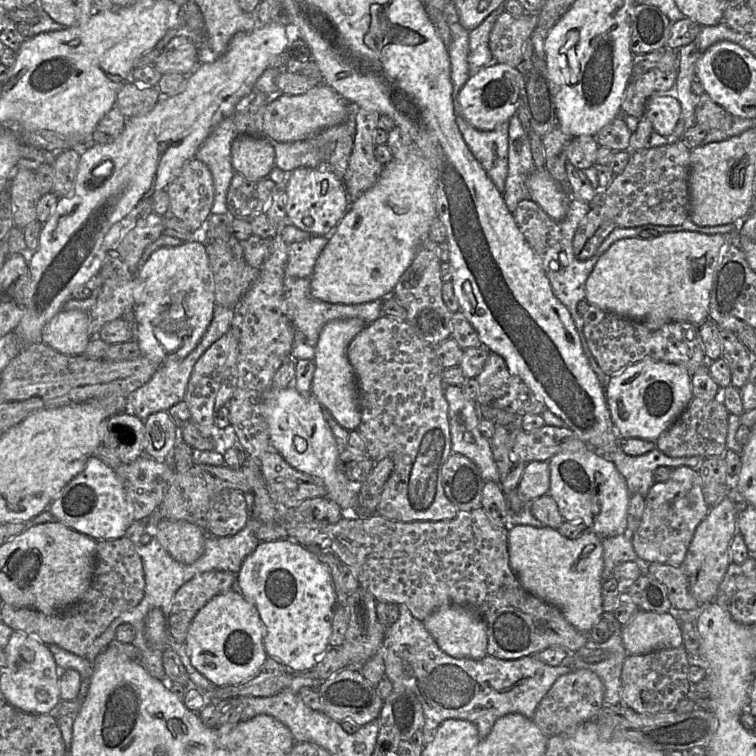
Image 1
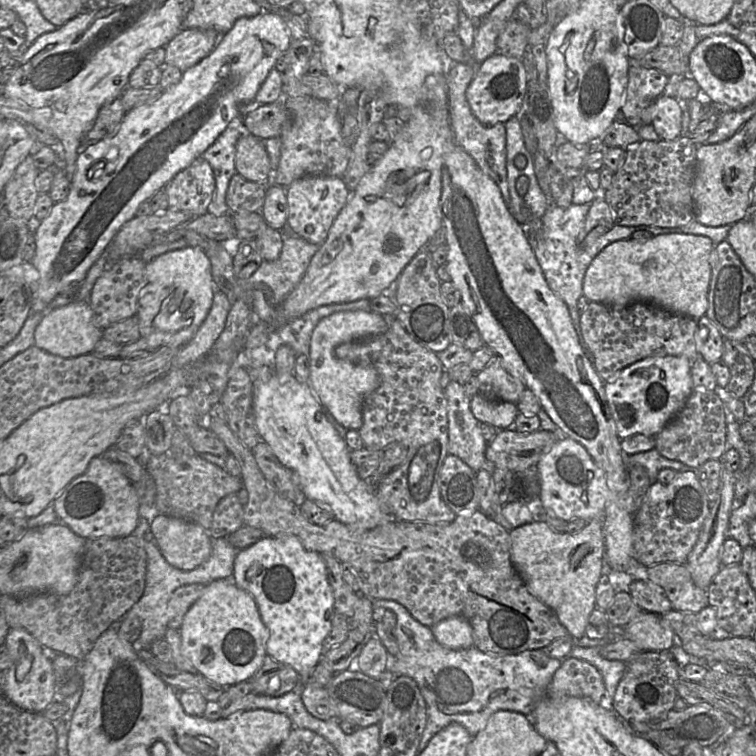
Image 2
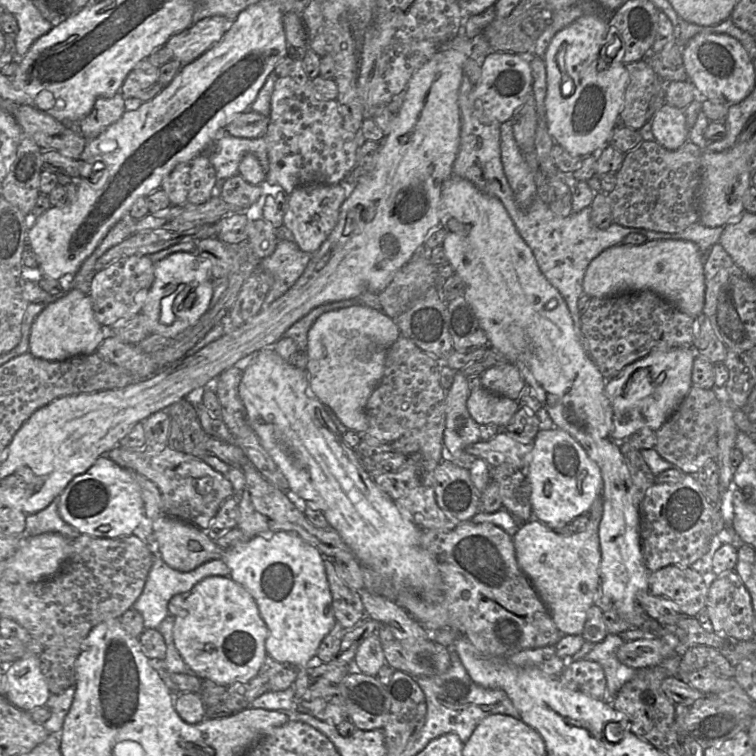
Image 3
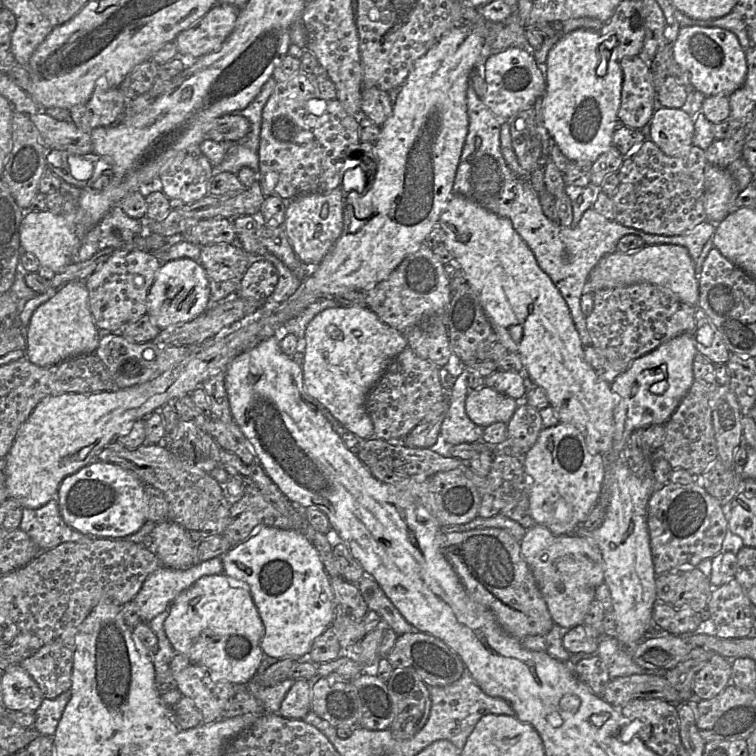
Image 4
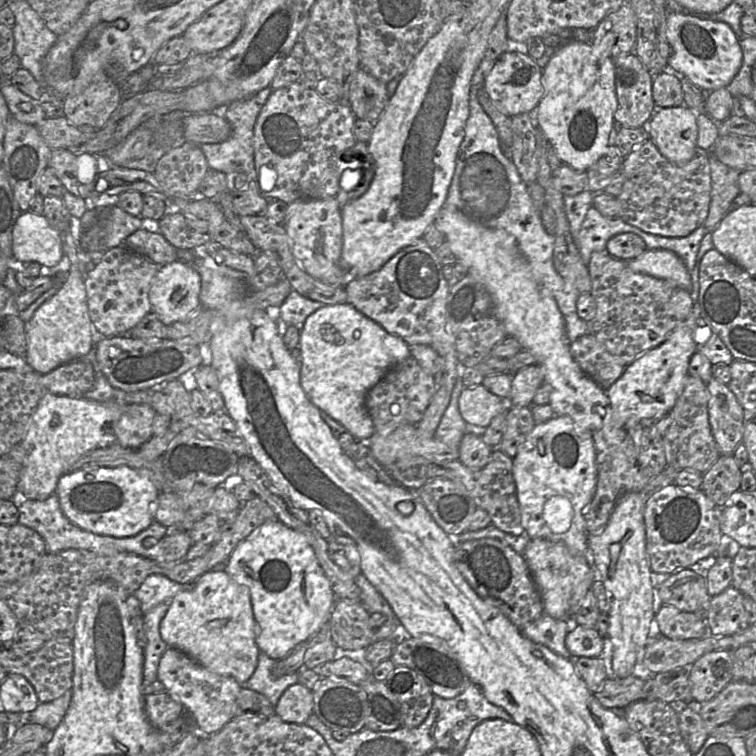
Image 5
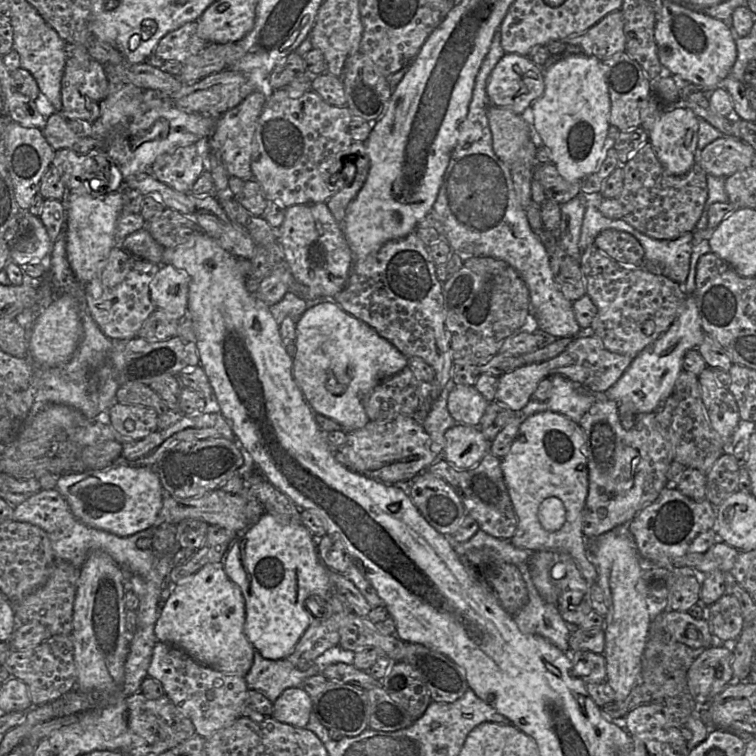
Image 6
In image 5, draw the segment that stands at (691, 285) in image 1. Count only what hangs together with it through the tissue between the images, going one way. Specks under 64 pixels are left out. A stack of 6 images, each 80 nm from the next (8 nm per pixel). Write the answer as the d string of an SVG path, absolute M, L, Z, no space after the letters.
M646 249L638 257L626 261L626 264L634 272L671 281L690 292L691 273L680 257L670 250Z

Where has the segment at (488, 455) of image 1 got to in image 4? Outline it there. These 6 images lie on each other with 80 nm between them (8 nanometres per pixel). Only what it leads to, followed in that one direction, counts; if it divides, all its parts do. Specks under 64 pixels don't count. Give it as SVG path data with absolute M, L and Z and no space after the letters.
M462 366L455 367L454 369L454 377L456 380L451 391L449 408L440 429L441 443L445 445L453 446L482 440L484 428L473 423L465 411L465 399L467 393L469 392L469 388L467 386L467 374L467 369L463 368Z

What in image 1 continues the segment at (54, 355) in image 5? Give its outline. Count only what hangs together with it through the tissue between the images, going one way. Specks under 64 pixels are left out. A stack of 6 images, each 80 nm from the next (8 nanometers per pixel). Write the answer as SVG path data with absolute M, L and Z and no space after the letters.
M62 309L44 326L41 342L65 355L83 355L92 339L88 331L89 316L86 311Z

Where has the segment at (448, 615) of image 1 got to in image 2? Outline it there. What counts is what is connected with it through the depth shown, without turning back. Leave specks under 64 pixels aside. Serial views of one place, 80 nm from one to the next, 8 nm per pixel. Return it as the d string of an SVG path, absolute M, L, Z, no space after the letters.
M461 616L441 620L431 627L433 636L444 647L459 650L473 647L473 630L469 621Z

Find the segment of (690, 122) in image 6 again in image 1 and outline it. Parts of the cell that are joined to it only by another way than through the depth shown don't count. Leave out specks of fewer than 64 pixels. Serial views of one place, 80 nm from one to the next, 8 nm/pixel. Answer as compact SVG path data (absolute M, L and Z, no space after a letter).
M673 91L656 93L646 104L645 115L651 121L653 130L663 137L669 137L681 116L681 105L673 97Z

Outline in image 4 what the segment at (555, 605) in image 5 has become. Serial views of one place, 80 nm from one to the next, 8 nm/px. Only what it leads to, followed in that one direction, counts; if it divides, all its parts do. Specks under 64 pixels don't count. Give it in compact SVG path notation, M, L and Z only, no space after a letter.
M533 524L519 543L553 622L563 631L582 625L597 587L604 582L603 559L595 542L574 534L555 535L545 526Z

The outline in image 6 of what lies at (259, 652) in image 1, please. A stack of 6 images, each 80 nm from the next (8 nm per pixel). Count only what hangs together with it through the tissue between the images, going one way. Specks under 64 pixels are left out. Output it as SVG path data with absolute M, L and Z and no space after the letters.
M209 563L191 577L174 583L155 633L159 641L182 649L197 662L245 678L256 650L245 634L245 621L245 598L240 588L228 577L223 563Z

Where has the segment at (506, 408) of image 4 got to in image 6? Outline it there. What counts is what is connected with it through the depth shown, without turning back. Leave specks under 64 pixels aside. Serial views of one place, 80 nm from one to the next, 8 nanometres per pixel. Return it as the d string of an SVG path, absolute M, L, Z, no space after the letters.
M457 385L449 393L447 409L457 423L478 427L488 404L474 386Z

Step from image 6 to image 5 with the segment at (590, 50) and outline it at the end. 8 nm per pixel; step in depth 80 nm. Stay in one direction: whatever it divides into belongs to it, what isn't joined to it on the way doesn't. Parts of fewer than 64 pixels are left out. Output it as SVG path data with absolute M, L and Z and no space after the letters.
M626 1L619 9L609 13L593 29L593 46L599 46L602 39L612 33L616 43L612 55L633 53L636 43L637 20L631 5Z

